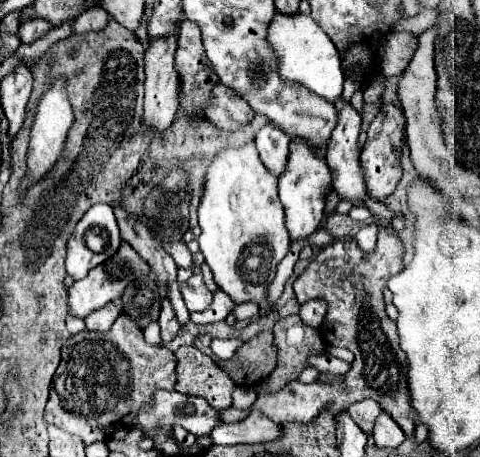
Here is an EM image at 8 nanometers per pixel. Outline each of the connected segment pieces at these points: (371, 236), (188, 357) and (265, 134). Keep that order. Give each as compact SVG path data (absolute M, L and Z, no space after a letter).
M369 223L355 235L355 239L363 251L371 253L371 249L375 249L375 243L377 243L377 233L379 233L379 225Z
M179 347L177 357L177 385L175 391L183 395L197 395L209 401L215 409L231 407L231 393L235 383L223 373L211 357L195 347Z
M265 125L257 133L255 147L259 151L259 157L263 165L269 169L269 173L273 173L275 177L281 177L283 169L287 167L289 143L291 143L289 135L277 129L275 125Z

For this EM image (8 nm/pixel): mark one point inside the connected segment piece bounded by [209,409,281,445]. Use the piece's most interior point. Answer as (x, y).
(256, 428)

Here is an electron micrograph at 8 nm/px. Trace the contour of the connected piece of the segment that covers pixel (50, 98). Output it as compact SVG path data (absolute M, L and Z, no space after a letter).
M55 81L55 85L43 95L43 99L41 99L41 103L37 107L37 115L35 115L35 123L33 123L33 131L31 131L31 143L29 143L29 147L31 147L31 153L29 153L29 177L23 183L23 187L29 185L31 181L37 181L43 173L47 173L53 167L53 163L59 159L59 155L63 151L67 131L69 131L71 125L73 125L71 103L67 99L63 81Z

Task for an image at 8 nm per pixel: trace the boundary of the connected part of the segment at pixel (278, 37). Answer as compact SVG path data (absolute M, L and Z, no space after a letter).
M283 15L277 17L269 25L269 41L275 51L275 59L279 63L279 75L289 81L303 83L319 97L327 101L335 101L343 91L343 71L339 61L339 51L335 49L333 41L323 33L323 29L309 17L309 15Z

